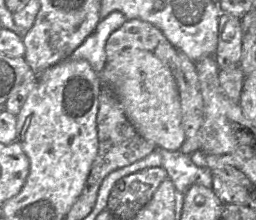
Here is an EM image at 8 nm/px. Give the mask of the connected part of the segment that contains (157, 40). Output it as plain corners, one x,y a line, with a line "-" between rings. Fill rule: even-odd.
141,19
126,20
108,38
105,46
107,59
127,48
151,52
174,74
177,49
153,24

